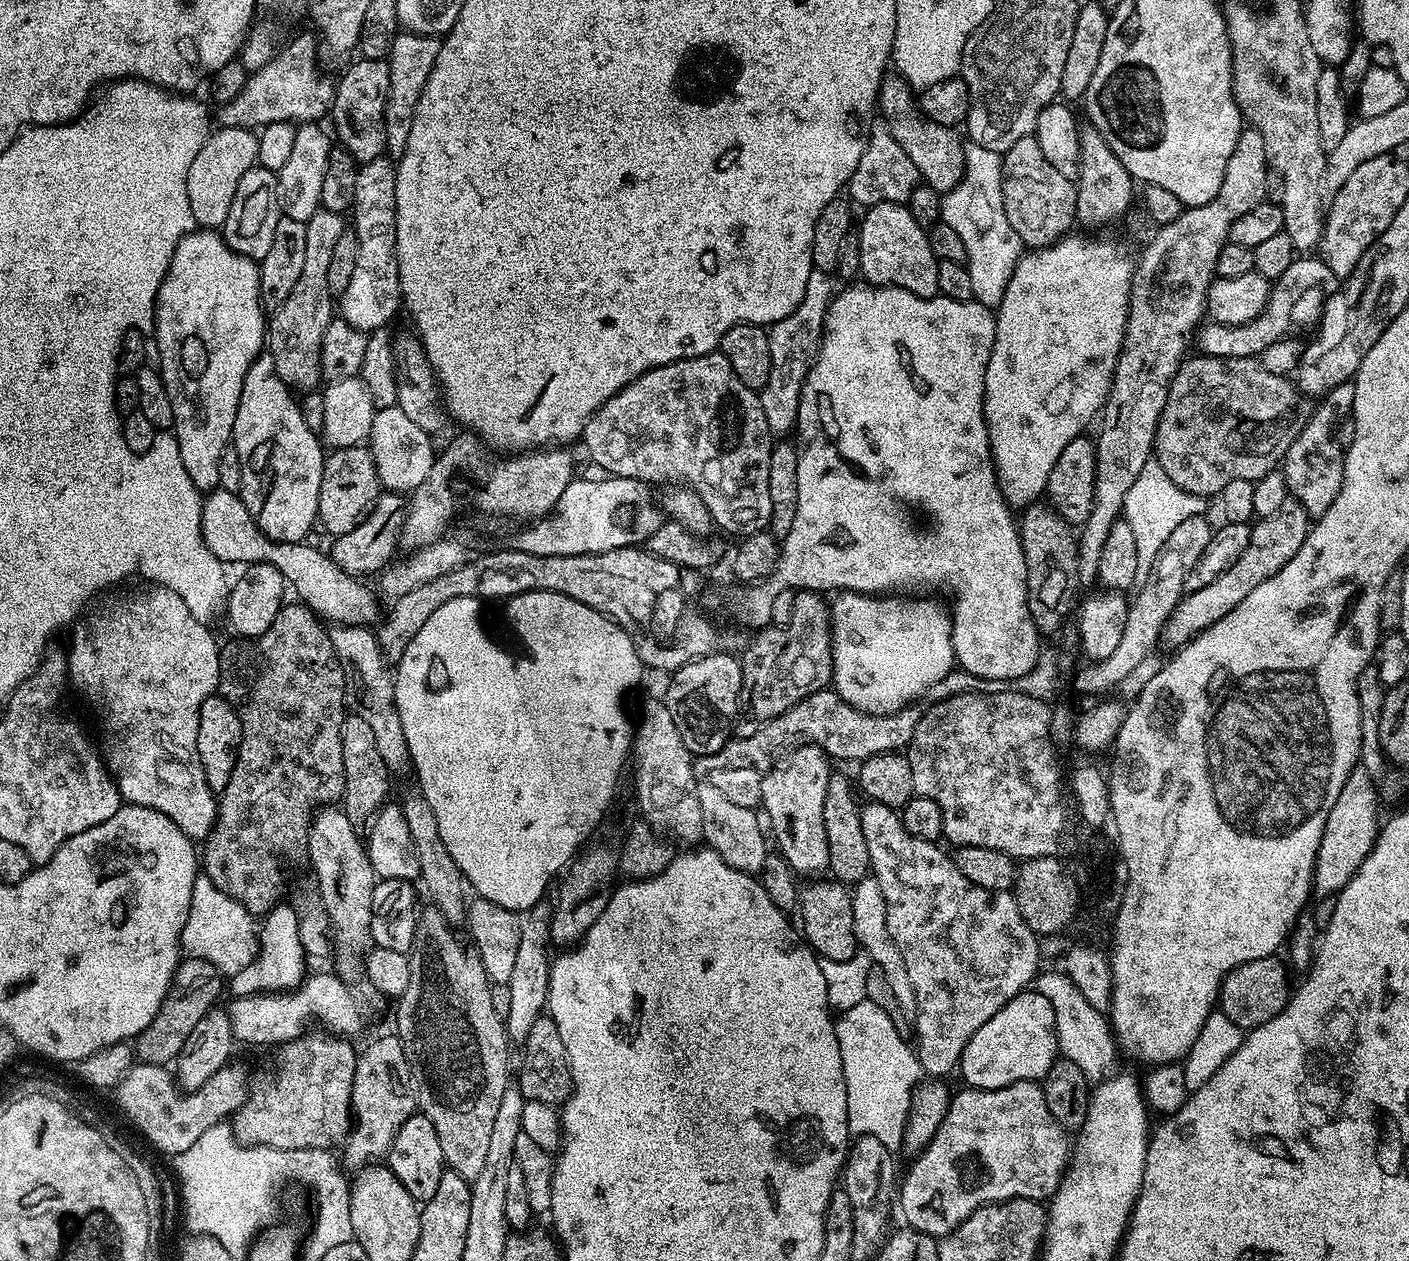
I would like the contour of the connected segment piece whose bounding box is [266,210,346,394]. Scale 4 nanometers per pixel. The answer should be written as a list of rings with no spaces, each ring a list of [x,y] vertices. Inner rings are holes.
[[[325,210],[316,212],[314,218],[306,222],[306,259],[302,265],[302,275],[294,290],[290,290],[290,298],[274,309],[266,324],[267,355],[274,358],[278,378],[282,378],[284,385],[296,394],[317,391],[322,384],[322,334],[326,334],[326,326],[334,318],[334,295],[327,281],[329,263],[334,246],[345,230],[345,217]]]

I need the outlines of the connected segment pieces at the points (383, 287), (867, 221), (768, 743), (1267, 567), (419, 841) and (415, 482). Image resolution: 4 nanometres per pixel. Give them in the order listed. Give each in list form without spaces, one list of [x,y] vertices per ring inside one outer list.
[[[387,155],[359,165],[350,209],[350,224],[358,240],[358,258],[350,282],[338,296],[338,316],[366,334],[383,329],[386,326],[384,324],[402,308],[396,257],[395,189],[396,164]]]
[[[882,202],[867,209],[864,221],[859,221],[860,276],[869,284],[881,288],[901,288],[915,296],[930,298],[940,291],[938,260],[931,248],[929,233],[910,214],[907,203]]]
[[[826,687],[820,692],[812,692],[805,700],[786,710],[786,714],[757,726],[754,734],[727,740],[722,750],[699,757],[694,767],[697,777],[703,783],[722,790],[730,802],[756,808],[762,798],[762,782],[766,774],[781,763],[782,757],[789,750],[802,744],[817,744],[833,761],[863,762],[883,752],[907,749],[914,734],[914,726],[918,726],[921,715],[919,707],[916,709],[916,706],[909,706],[899,708],[897,712],[875,716],[850,706],[835,690]]]
[[[1293,503],[1291,507],[1292,512],[1283,510],[1272,517],[1257,519],[1251,525],[1252,533],[1246,550],[1238,554],[1238,562],[1218,574],[1218,578],[1214,578],[1210,586],[1202,586],[1181,596],[1178,606],[1164,623],[1162,640],[1165,645],[1168,643],[1172,650],[1183,648],[1192,637],[1218,622],[1218,618],[1230,614],[1230,610],[1234,610],[1234,606],[1238,606],[1238,602],[1242,602],[1242,598],[1246,598],[1246,594],[1250,594],[1254,586],[1274,578],[1274,574],[1278,574],[1278,570],[1282,570],[1282,566],[1286,566],[1286,562],[1290,562],[1290,558],[1298,554],[1298,546],[1302,546],[1310,527],[1310,517],[1302,505]]]
[[[411,786],[398,797],[398,803],[402,814],[406,814],[406,824],[410,829],[410,838],[414,842],[414,854],[418,858],[418,866],[420,874],[419,883],[424,883],[424,888],[433,896],[434,906],[443,912],[453,925],[460,926],[466,920],[466,899],[464,900],[464,888],[466,892],[466,881],[462,870],[458,870],[458,862],[454,862],[454,858],[450,858],[450,850],[446,850],[446,846],[442,843],[442,834],[438,834],[438,821],[434,818],[434,810],[430,810],[430,802],[426,802],[426,798],[420,793],[419,787]]]
[[[400,408],[379,409],[370,426],[366,444],[374,458],[381,489],[411,494],[418,486],[422,486],[438,455],[437,449],[432,449],[432,440],[430,433],[422,430],[422,426],[416,425],[407,414],[402,414]]]

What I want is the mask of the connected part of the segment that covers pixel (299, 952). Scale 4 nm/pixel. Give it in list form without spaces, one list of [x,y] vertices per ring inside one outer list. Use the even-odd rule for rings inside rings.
[[[278,902],[263,917],[258,928],[258,947],[256,957],[246,970],[238,970],[230,978],[230,992],[233,997],[250,996],[253,992],[283,994],[303,984],[306,979],[304,972],[306,953],[302,946],[302,938],[298,938],[298,912],[284,902]]]

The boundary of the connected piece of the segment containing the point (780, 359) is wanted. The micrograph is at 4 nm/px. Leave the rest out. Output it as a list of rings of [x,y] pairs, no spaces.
[[[813,268],[806,282],[806,294],[802,294],[802,302],[798,302],[796,309],[786,314],[786,318],[768,328],[770,378],[766,378],[766,386],[759,389],[758,395],[762,402],[762,414],[766,414],[766,422],[773,434],[791,433],[798,418],[800,391],[820,352],[820,339],[824,336],[824,319],[834,295],[832,280],[829,273]]]

